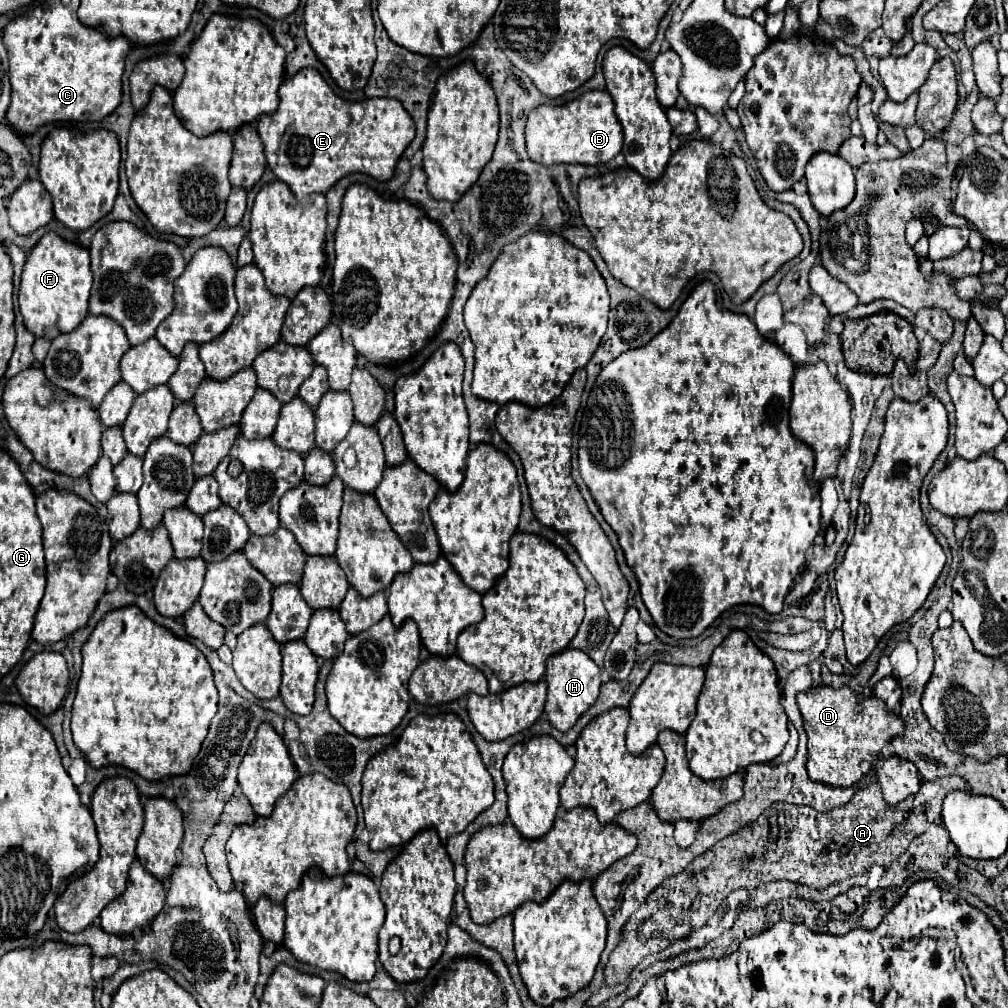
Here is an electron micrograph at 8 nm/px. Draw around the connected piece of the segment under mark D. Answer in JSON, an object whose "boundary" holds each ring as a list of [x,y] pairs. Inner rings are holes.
{"boundary":[[[810,687],[796,695],[804,729],[808,735],[808,777],[832,787],[854,787],[862,781],[872,765],[872,759],[904,731],[904,721],[888,711],[876,697],[860,697],[850,687]]]}

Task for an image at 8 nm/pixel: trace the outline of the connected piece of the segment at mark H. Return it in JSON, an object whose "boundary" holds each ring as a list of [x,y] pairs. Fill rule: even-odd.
{"boundary":[[[566,649],[562,653],[552,655],[546,663],[544,681],[548,683],[548,699],[546,699],[544,713],[548,715],[548,721],[552,723],[552,727],[556,727],[558,731],[568,731],[574,727],[578,717],[588,707],[594,705],[602,685],[600,667],[592,663],[592,659],[584,655],[584,651],[576,651],[576,649]]]}

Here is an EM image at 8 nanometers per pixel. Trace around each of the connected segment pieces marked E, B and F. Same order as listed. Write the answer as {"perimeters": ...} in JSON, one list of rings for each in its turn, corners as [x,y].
{"perimeters":[[[[316,69],[298,71],[292,79],[286,79],[278,89],[278,97],[280,107],[272,115],[262,115],[258,119],[256,131],[260,133],[260,139],[264,143],[268,167],[280,181],[284,181],[290,187],[296,199],[304,199],[310,193],[326,193],[330,187],[334,187],[342,177],[350,173],[364,173],[374,177],[376,181],[392,179],[400,155],[414,139],[414,121],[400,101],[376,97],[368,101],[362,117],[352,117],[350,103],[336,97],[330,85],[322,79],[322,75]]],[[[588,91],[566,105],[540,105],[528,115],[526,147],[532,161],[542,165],[580,163],[604,165],[622,151],[622,127],[606,91]]],[[[48,231],[30,251],[22,271],[18,301],[24,325],[36,337],[46,339],[54,339],[56,335],[74,331],[88,315],[90,287],[92,287],[92,271],[88,251]]]]}

